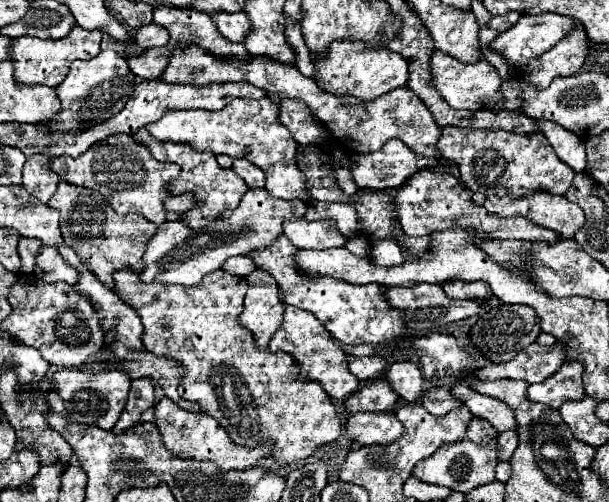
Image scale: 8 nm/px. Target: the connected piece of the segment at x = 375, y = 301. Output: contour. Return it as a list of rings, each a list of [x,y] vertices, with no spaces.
[[[281,234],[275,244],[267,250],[249,254],[255,264],[263,270],[267,270],[279,284],[285,304],[303,306],[303,310],[313,312],[323,326],[343,344],[391,344],[405,338],[407,326],[405,326],[405,314],[399,308],[391,308],[385,296],[385,288],[379,284],[365,284],[355,286],[349,282],[339,282],[335,278],[311,278],[311,274],[299,274],[299,266],[295,266],[295,246],[287,242],[285,234]]]

